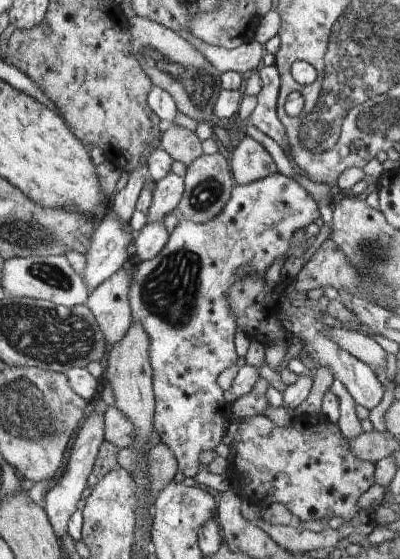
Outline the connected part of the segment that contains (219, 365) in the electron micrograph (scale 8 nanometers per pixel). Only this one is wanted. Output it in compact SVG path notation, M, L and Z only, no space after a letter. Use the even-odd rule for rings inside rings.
M277 172L253 183L235 185L228 204L220 215L208 223L180 221L169 234L168 242L158 256L142 261L133 273L129 302L132 304L133 323L140 323L149 335L153 391L157 401L154 426L161 441L174 453L178 469L186 478L194 478L198 473L202 451L216 449L230 415L230 407L222 393L224 390L216 383L218 375L238 361L234 347L238 315L234 315L230 309L230 289L248 275L266 277L274 260L287 253L294 233L314 224L318 217L320 211L312 195L298 181ZM245 265L249 266L250 271L236 277L238 269Z

